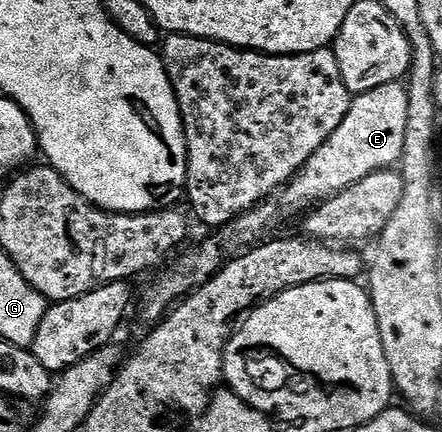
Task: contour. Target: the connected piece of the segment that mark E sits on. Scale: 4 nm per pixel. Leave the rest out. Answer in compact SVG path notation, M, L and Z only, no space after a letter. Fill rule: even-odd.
M402 83L377 86L377 90L358 93L352 99L349 114L345 114L341 126L337 126L337 130L333 130L329 139L315 151L313 158L309 158L309 162L305 162L303 169L278 193L280 210L295 212L298 208L310 209L312 206L328 200L331 196L336 196L341 190L361 182L361 178L369 178L369 174L394 169L403 159L405 122L409 122L409 98L406 87Z

